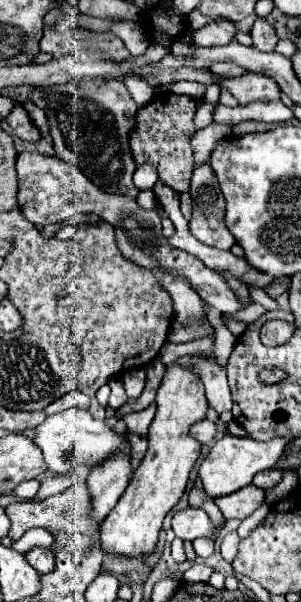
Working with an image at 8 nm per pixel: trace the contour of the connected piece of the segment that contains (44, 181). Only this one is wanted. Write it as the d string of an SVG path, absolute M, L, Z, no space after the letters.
M23 151L17 157L17 177L19 177L19 195L17 195L19 207L23 207L23 215L35 227L69 219L75 213L97 213L101 215L103 221L115 227L119 249L127 259L135 261L141 267L163 265L169 271L183 275L185 279L189 279L189 283L199 293L199 297L205 299L215 309L219 309L221 313L237 313L245 307L245 303L235 295L235 291L225 283L225 279L219 273L205 267L203 261L199 261L197 257L169 247L167 239L161 233L161 217L155 211L141 209L129 197L101 191L75 165L65 163L55 155L49 157L43 153Z

